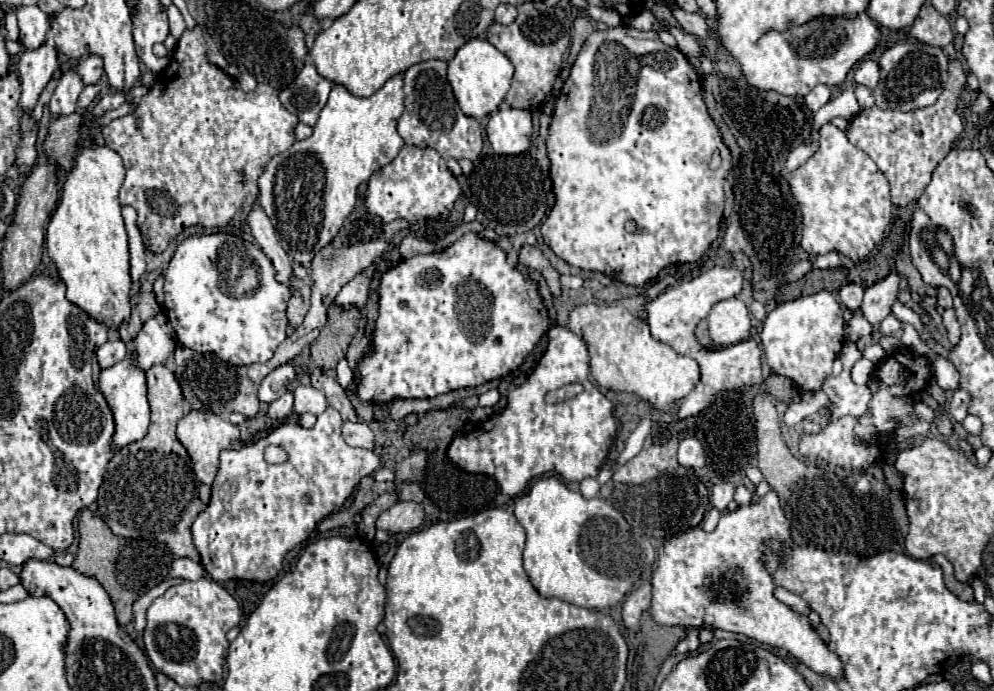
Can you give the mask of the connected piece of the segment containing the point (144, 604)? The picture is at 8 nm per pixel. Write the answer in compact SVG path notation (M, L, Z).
M182 580L162 582L162 584L158 584L156 588L152 588L146 596L142 596L142 598L138 598L138 600L134 602L134 628L136 628L138 632L142 632L144 626L146 626L146 608L150 606L150 602L152 602L156 596L160 596L170 584L178 584L178 582L182 582Z

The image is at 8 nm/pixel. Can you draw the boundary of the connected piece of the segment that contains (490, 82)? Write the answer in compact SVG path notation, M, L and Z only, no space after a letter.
M482 38L468 40L448 62L448 80L454 90L454 96L462 112L476 120L482 120L484 116L492 114L500 106L500 102L504 100L510 88L512 74L514 74L512 62L498 48L494 48L488 40Z

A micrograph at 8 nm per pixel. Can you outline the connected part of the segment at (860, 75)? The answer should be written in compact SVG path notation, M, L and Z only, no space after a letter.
M874 60L860 62L860 66L856 68L856 74L854 74L854 80L856 80L856 84L862 84L872 90L878 84L878 64Z

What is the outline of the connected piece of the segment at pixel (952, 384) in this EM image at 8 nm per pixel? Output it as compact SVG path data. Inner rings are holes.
M936 356L932 360L932 374L944 392L958 388L958 370L944 356Z

